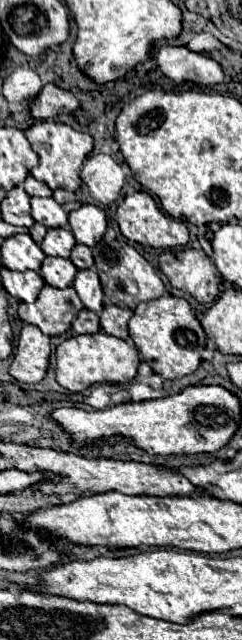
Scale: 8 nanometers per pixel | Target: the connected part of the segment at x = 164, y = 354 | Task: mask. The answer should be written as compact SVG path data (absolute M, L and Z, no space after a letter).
M163 294L161 298L141 302L129 320L129 336L135 342L137 350L141 352L143 360L151 366L151 370L165 380L181 378L185 374L191 374L201 364L201 350L207 344L207 336L195 318L191 306L187 300Z

